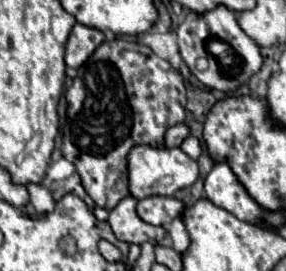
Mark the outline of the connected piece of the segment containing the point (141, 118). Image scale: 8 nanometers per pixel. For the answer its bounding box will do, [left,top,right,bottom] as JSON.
[61,39,187,209]

